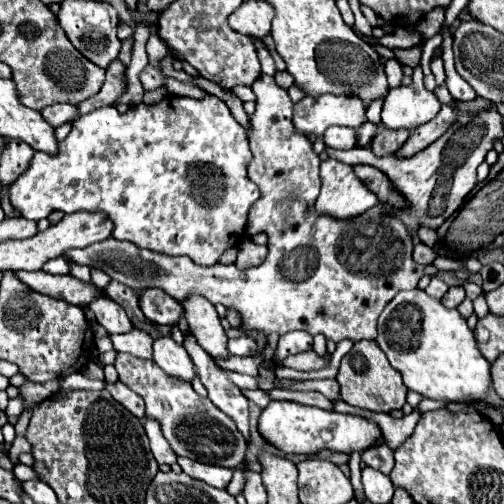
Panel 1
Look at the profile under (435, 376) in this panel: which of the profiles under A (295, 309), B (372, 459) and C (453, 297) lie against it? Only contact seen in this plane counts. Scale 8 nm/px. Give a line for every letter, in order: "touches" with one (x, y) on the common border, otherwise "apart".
A: touches (385, 306)
B: apart
C: touches (447, 306)

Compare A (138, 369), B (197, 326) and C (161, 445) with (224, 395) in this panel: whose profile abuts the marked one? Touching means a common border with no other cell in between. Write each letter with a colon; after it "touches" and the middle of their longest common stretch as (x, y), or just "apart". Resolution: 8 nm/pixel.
A: touches (229, 417)
B: touches (201, 346)
C: apart

